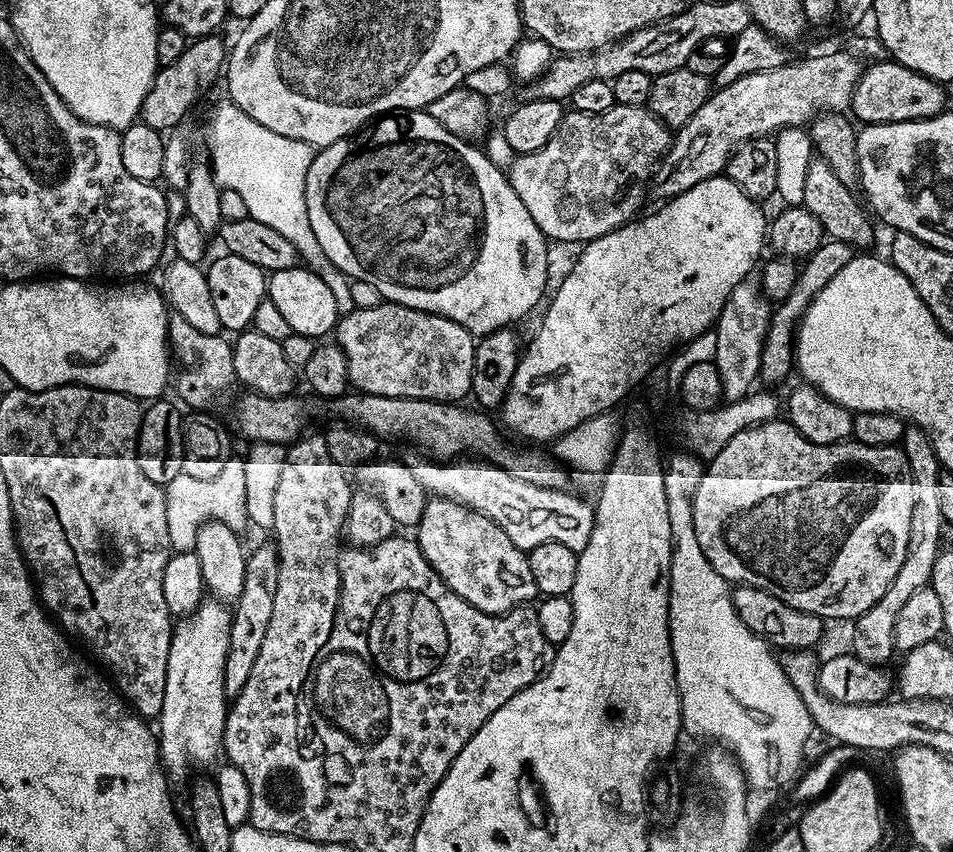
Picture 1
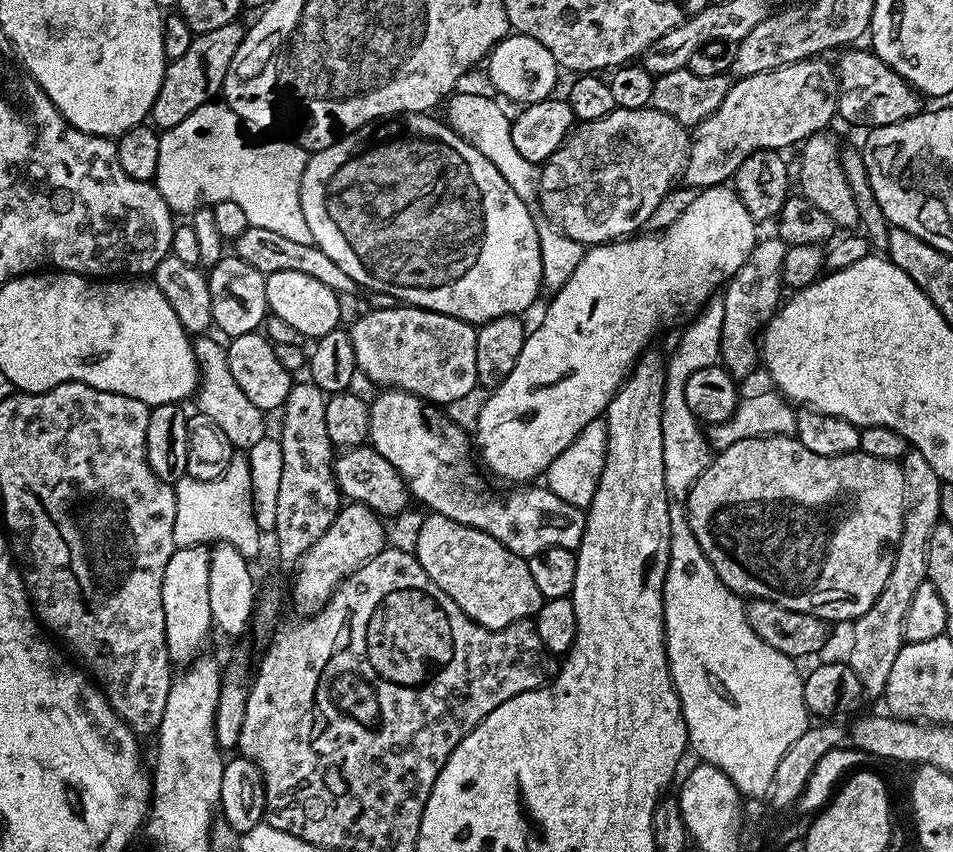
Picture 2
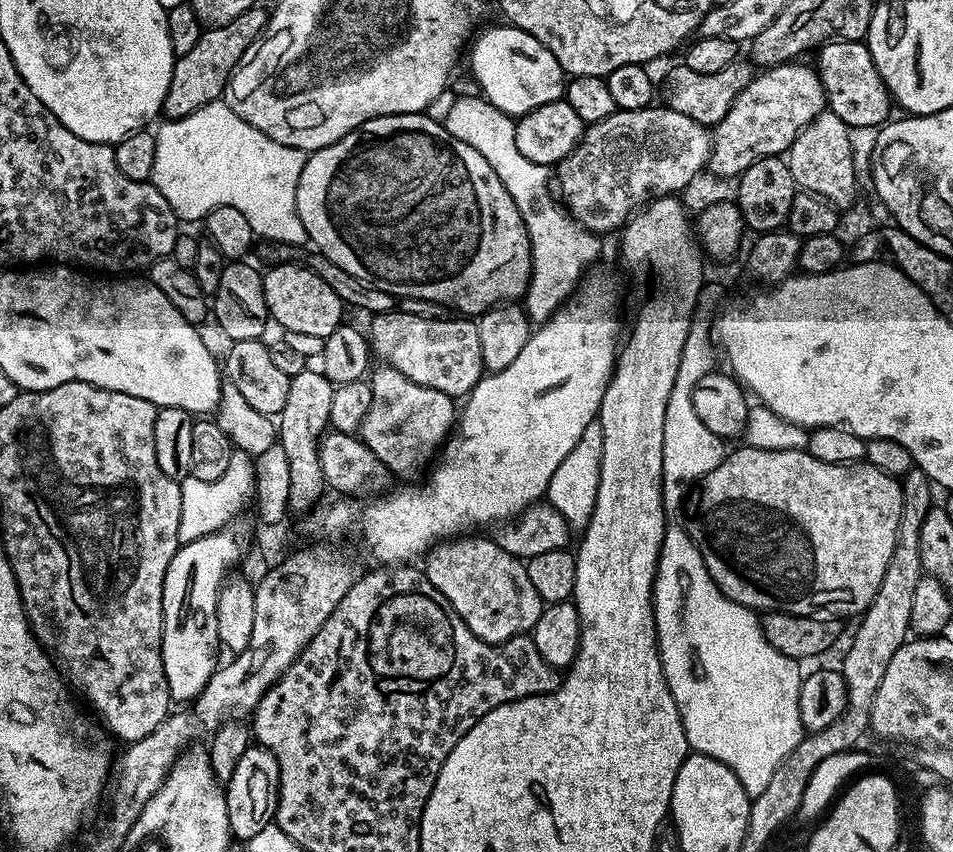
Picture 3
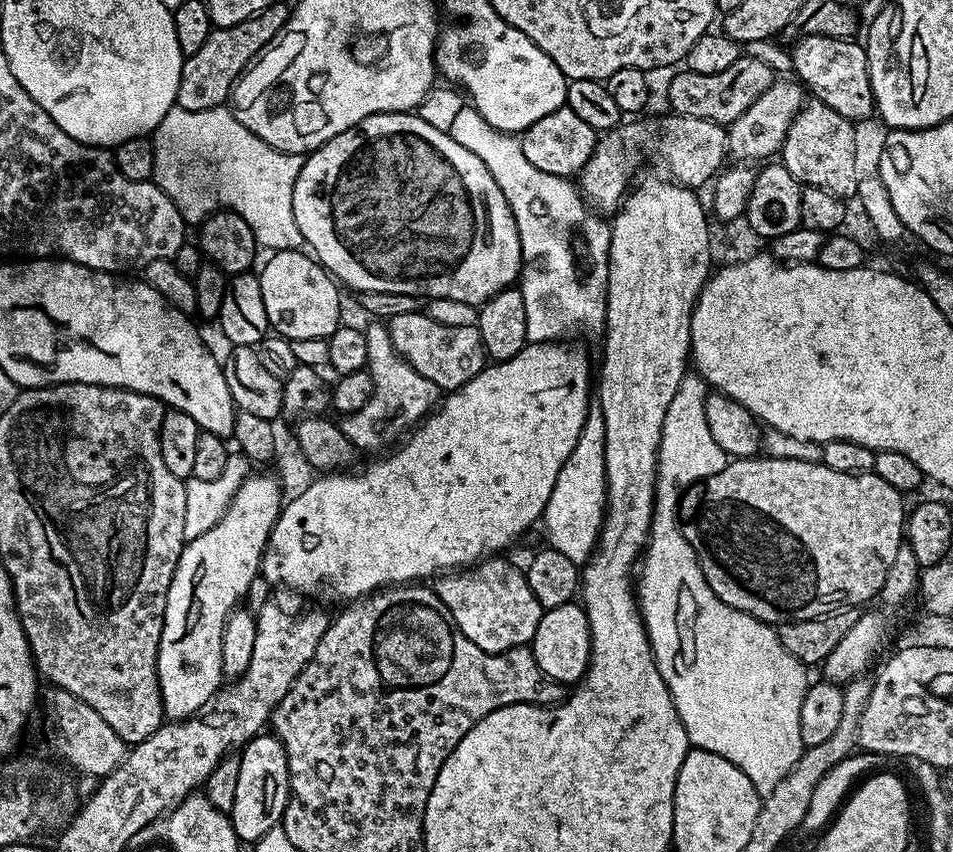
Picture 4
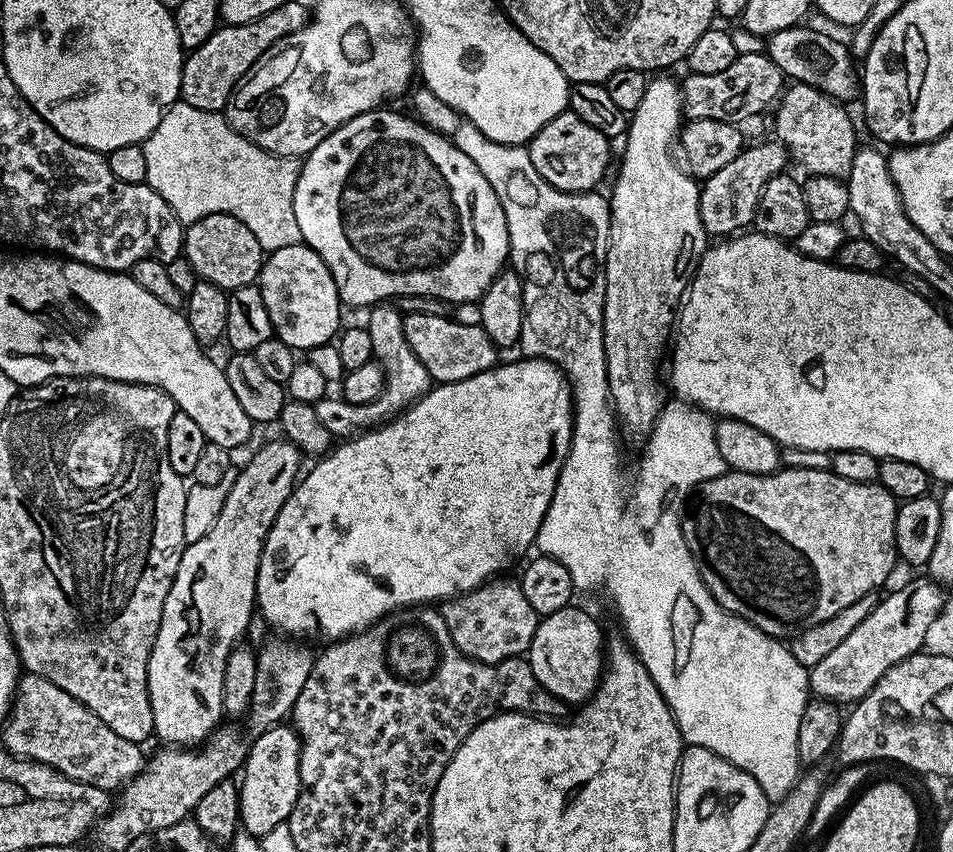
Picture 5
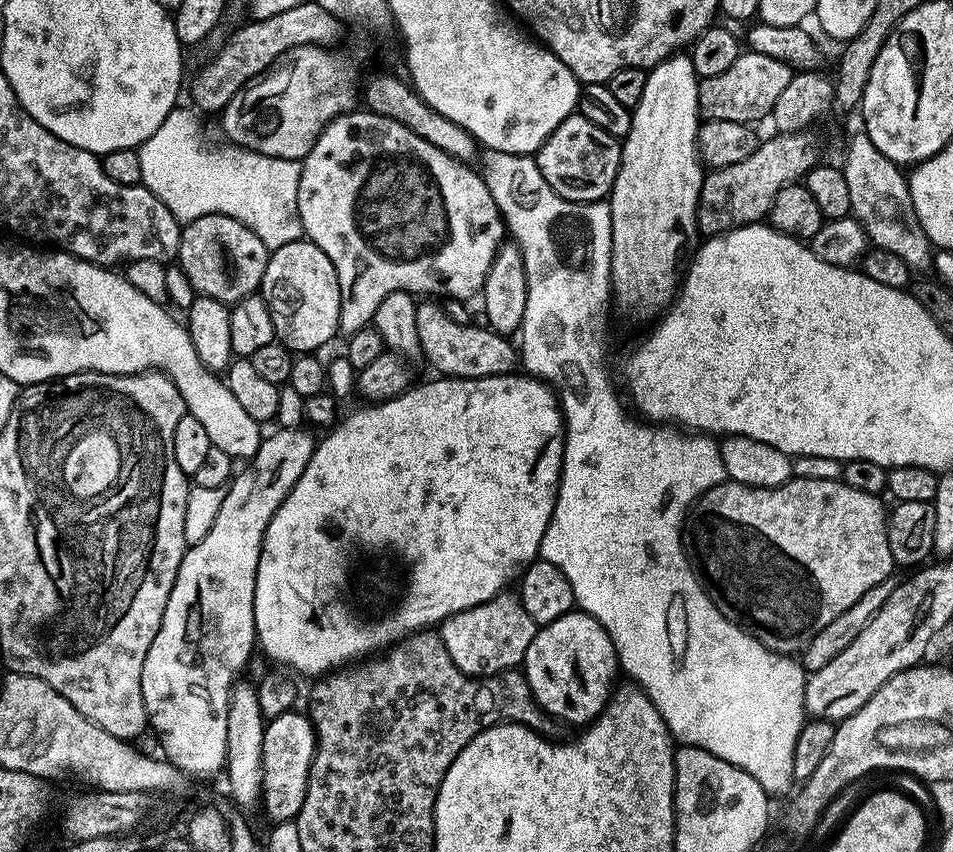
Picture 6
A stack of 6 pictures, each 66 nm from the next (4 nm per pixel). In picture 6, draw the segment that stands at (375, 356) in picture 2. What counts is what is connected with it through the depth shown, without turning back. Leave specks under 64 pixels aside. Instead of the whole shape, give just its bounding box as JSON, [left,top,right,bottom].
[416,302,518,380]

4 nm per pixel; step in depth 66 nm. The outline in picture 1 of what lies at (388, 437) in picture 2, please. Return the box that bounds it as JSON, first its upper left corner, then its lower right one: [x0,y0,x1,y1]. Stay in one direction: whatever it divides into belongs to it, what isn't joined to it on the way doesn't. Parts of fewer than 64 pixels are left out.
[410,458,596,554]

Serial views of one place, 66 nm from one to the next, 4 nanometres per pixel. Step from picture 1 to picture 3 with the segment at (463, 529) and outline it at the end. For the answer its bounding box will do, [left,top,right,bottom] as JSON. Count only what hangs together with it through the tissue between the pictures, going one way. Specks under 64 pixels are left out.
[423,534,546,645]

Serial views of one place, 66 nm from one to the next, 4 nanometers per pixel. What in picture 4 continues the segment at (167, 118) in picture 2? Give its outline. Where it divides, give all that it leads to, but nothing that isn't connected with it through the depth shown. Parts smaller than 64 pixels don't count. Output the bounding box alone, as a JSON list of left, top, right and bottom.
[176,2,289,112]

